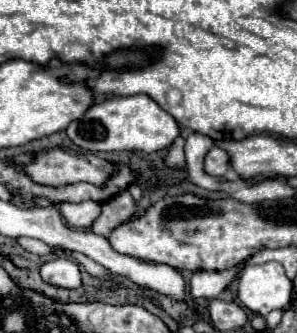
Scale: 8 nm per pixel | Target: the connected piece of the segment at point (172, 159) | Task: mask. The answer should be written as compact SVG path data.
M179 137L177 141L173 141L169 155L167 155L167 165L169 167L177 167L183 169L185 167L185 157L183 157L183 137Z

